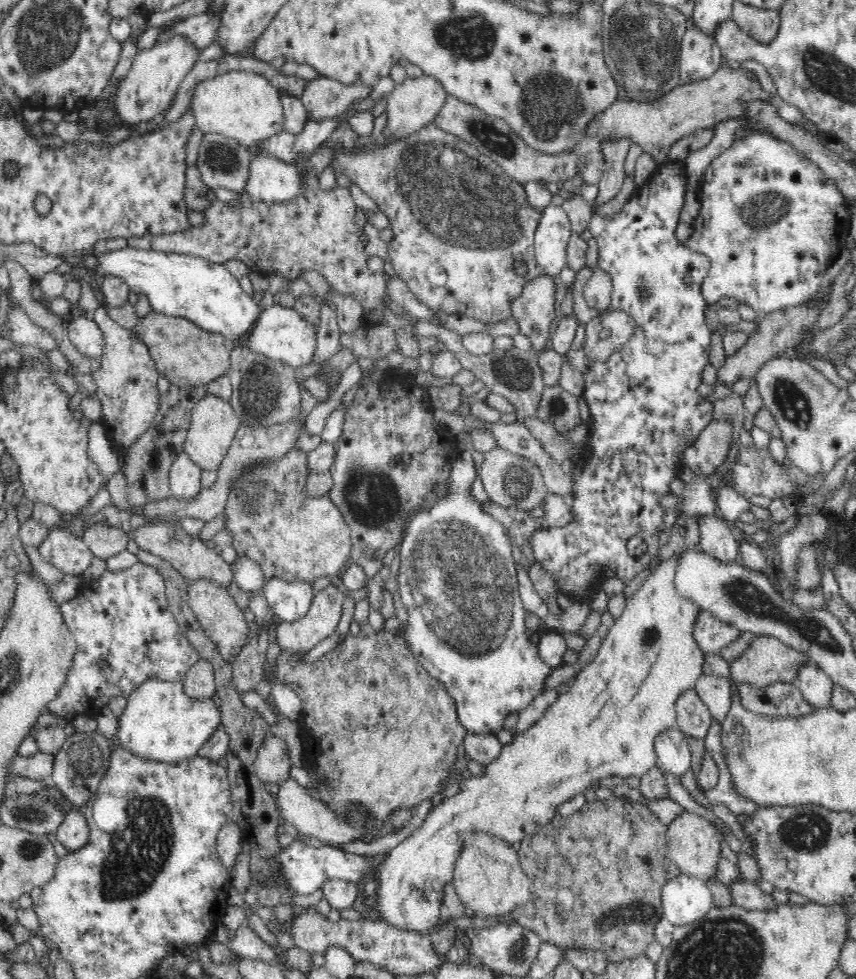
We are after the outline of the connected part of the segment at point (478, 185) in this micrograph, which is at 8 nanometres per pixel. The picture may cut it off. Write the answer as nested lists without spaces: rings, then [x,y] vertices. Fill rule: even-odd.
[[[436,123],[426,124],[424,128],[416,130],[414,134],[379,148],[373,148],[370,145],[367,147],[355,145],[354,148],[345,149],[338,147],[333,154],[332,163],[372,198],[379,210],[386,214],[391,222],[391,229],[394,234],[393,239],[388,243],[389,260],[395,272],[406,282],[418,301],[426,304],[433,311],[447,312],[448,314],[459,313],[482,321],[485,324],[495,323],[512,317],[512,309],[510,308],[512,300],[522,294],[522,288],[530,280],[545,274],[536,261],[534,247],[535,230],[543,216],[542,209],[532,208],[527,203],[527,194],[522,183],[514,181],[500,166],[491,158],[484,156],[475,146],[462,140],[459,136],[442,131]],[[520,256],[525,258],[525,263],[527,264],[527,273],[525,275],[516,275],[514,273],[513,261],[518,260]]]

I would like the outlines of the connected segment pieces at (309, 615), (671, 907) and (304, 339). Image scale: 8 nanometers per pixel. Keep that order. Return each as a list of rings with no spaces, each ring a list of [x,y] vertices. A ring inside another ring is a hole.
[[[336,584],[314,596],[308,612],[295,621],[276,621],[276,640],[281,650],[298,654],[309,652],[321,640],[336,632],[342,614],[344,594]]]
[[[677,872],[661,890],[662,918],[675,928],[693,924],[713,907],[707,881]]]
[[[273,304],[261,310],[256,324],[249,330],[245,346],[295,369],[311,362],[316,350],[316,333],[317,327],[311,323],[311,319],[301,316],[292,307]]]

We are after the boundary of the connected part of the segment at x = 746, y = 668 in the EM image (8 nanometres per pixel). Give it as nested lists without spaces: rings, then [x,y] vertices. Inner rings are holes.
[[[759,635],[734,661],[729,663],[729,673],[731,680],[736,684],[748,683],[763,688],[777,682],[794,683],[797,678],[797,670],[801,668],[802,663],[808,661],[812,660],[806,653],[798,652],[776,638]]]

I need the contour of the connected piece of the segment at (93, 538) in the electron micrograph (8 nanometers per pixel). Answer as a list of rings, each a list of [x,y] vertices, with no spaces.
[[[95,523],[84,530],[83,541],[96,558],[105,561],[131,545],[128,534],[106,523]]]

